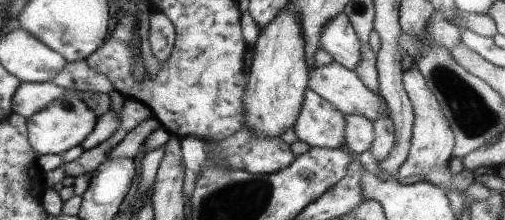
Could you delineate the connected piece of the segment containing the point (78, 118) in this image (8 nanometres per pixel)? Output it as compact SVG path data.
M65 89L64 96L60 96L46 108L26 119L27 141L38 155L61 155L65 150L70 150L72 146L79 145L87 138L96 121L94 113L77 97L77 92Z

